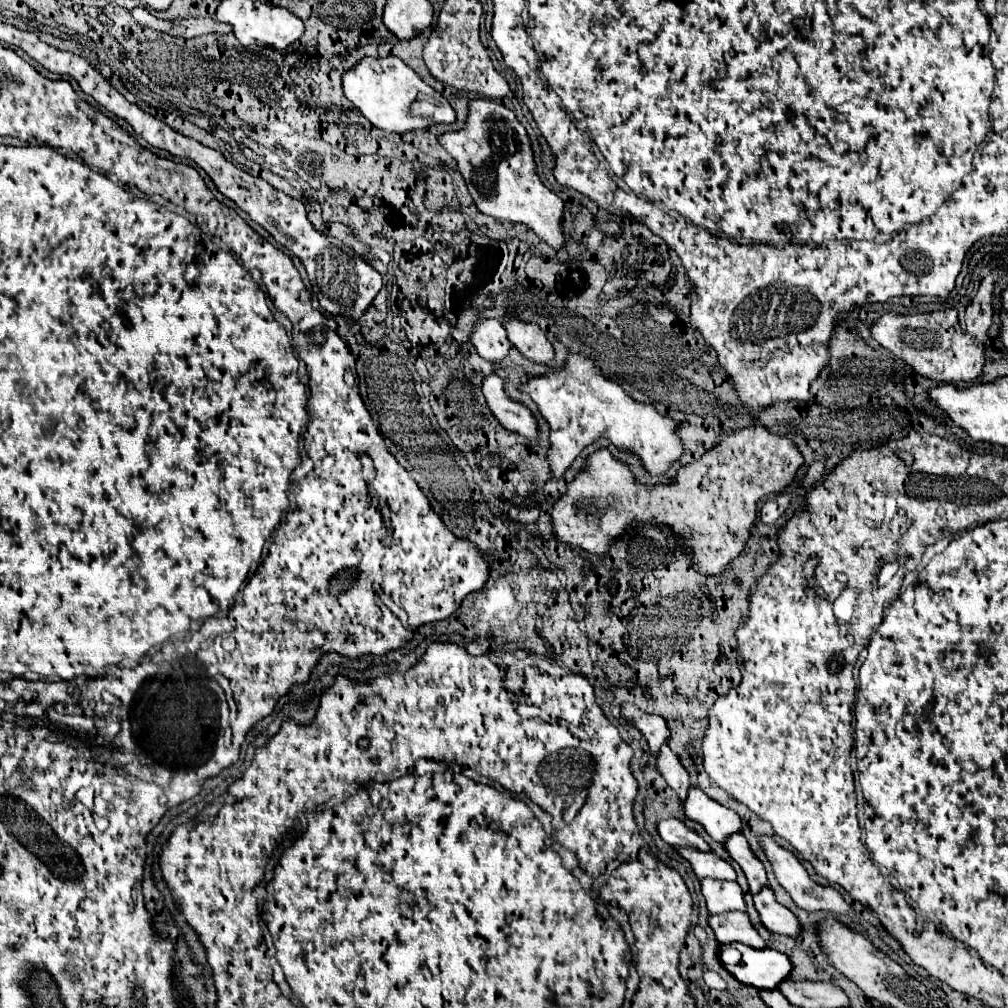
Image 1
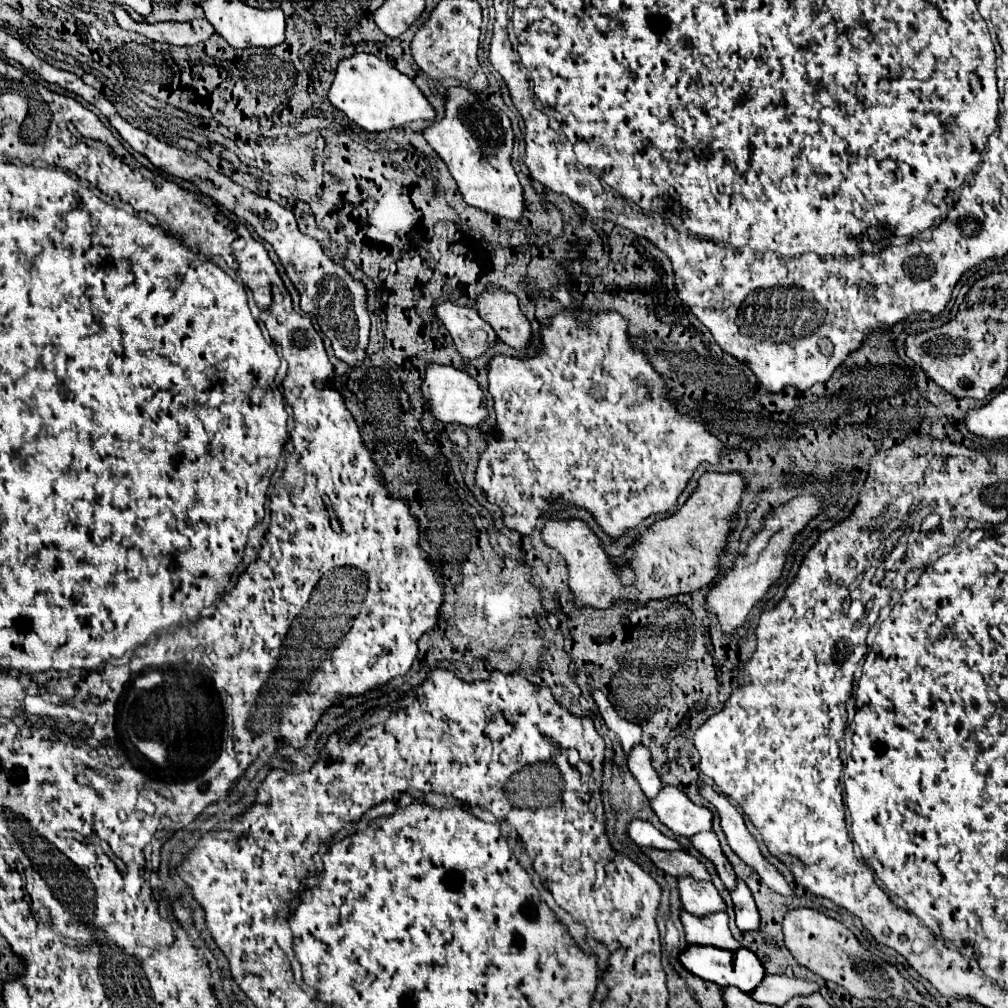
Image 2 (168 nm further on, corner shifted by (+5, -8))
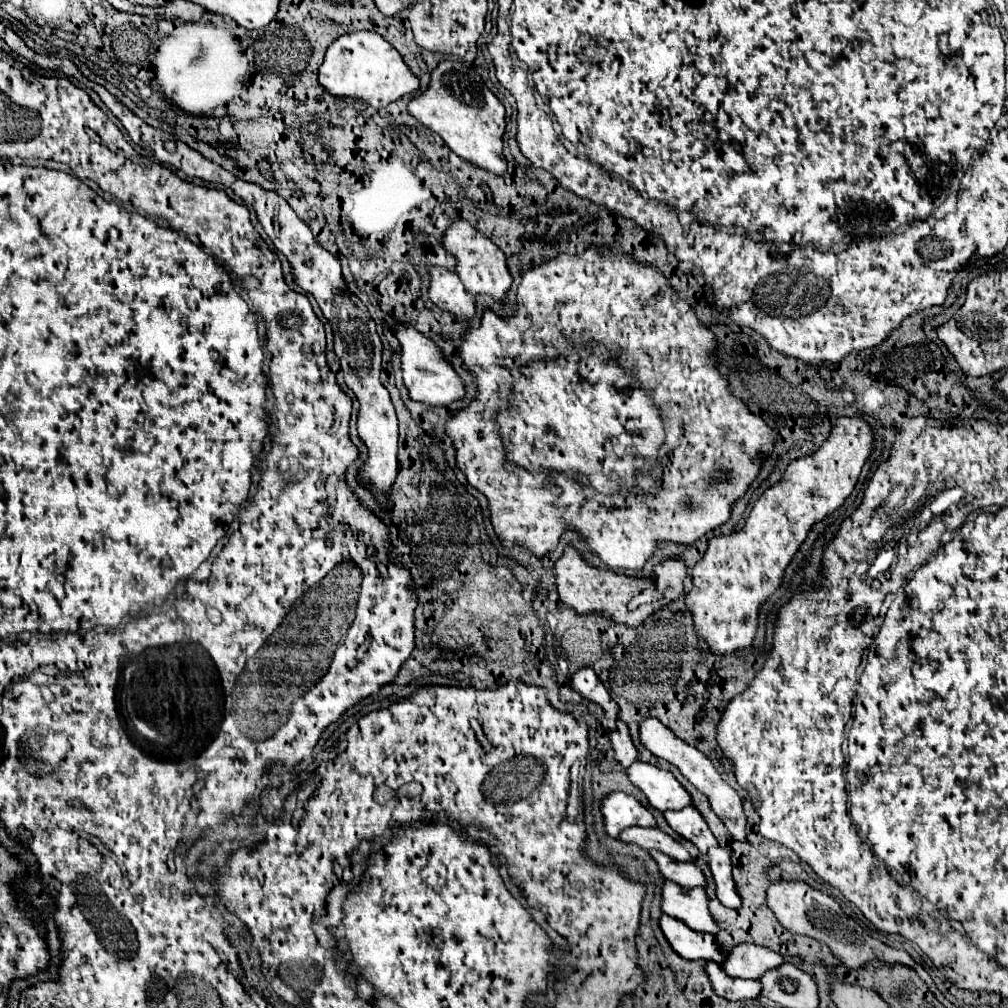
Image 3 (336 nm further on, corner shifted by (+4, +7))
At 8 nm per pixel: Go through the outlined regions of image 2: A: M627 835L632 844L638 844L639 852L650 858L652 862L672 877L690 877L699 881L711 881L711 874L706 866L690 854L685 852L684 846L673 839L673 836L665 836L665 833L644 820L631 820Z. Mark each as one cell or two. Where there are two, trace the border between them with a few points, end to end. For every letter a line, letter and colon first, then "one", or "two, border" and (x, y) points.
A: two, border (638, 848), (641, 846), (651, 846), (667, 850), (682, 849)

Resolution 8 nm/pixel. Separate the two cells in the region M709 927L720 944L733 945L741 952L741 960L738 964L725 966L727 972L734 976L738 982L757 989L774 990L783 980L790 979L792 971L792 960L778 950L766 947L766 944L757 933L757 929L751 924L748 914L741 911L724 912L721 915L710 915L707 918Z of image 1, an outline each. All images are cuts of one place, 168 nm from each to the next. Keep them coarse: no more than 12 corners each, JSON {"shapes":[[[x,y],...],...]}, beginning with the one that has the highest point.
{"shapes":[[[746,912],[710,915],[720,944],[766,947]],[[733,946],[741,960],[725,967],[743,985],[778,989],[792,960],[769,947]]]}

